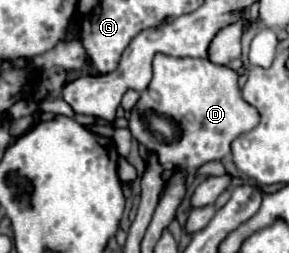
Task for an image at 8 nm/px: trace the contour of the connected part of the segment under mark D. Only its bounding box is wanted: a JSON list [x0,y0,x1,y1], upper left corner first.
[129,53,259,169]

